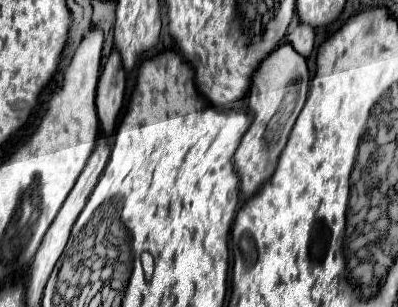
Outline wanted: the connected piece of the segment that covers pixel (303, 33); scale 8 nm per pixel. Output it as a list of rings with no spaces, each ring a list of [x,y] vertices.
[[[299,24],[293,32],[287,34],[287,42],[303,56],[309,56],[315,48],[315,32],[309,24]]]

